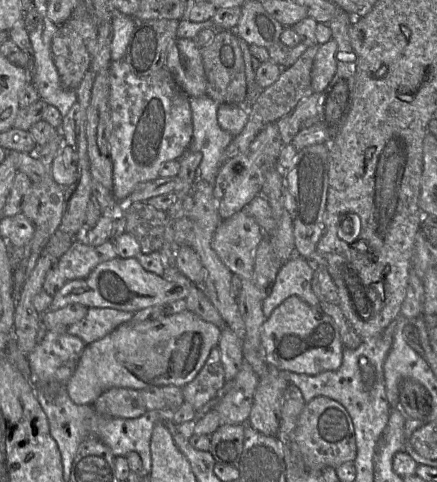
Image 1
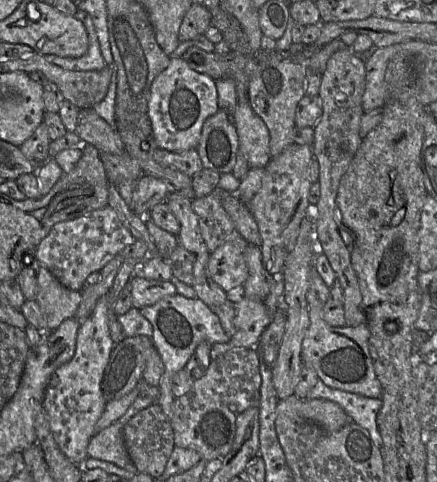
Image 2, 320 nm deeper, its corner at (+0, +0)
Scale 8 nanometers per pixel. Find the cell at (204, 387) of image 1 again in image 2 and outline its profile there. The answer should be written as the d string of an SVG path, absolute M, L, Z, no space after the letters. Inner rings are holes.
M236 349L213 359L206 373L194 380L190 391L174 399L172 427L175 446L192 449L201 459L223 459L233 446L236 420L248 408L259 408L260 358L256 349Z

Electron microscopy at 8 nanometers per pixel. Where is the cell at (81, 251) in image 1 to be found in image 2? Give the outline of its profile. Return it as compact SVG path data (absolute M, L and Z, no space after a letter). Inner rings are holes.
M133 277L129 286L132 295L132 306L137 309L151 306L164 297L177 293L172 281L150 280L143 277Z

